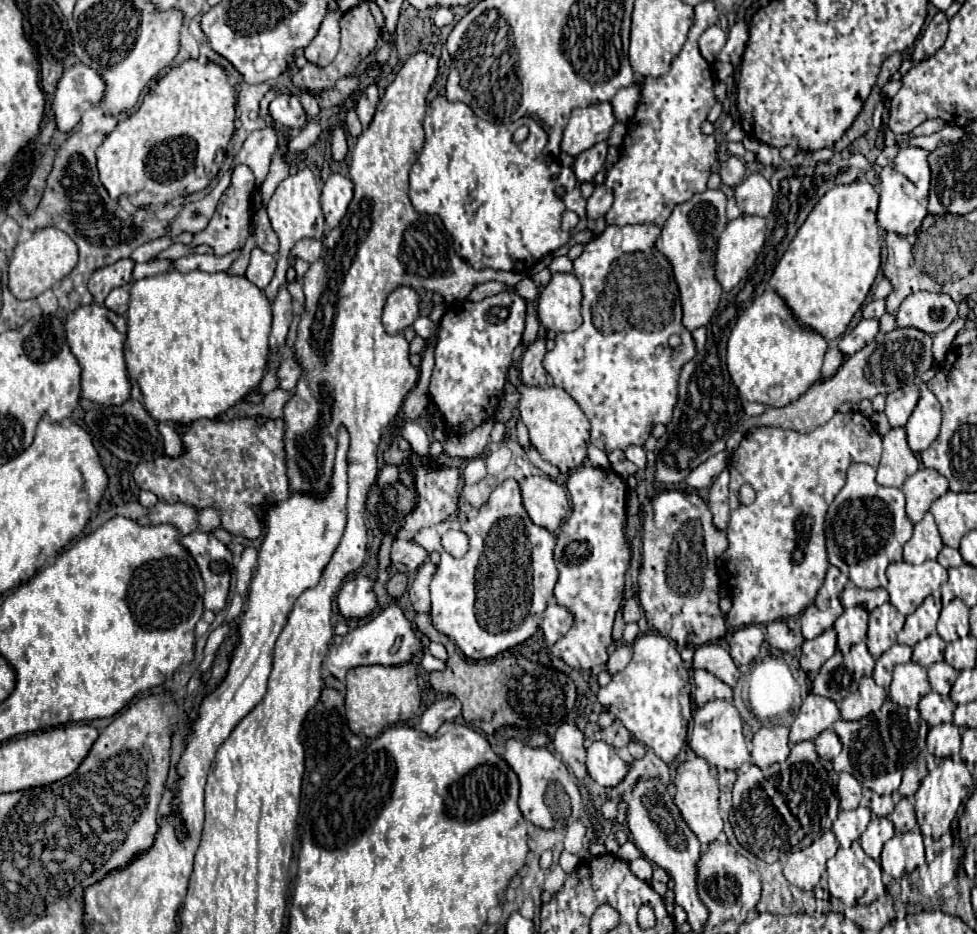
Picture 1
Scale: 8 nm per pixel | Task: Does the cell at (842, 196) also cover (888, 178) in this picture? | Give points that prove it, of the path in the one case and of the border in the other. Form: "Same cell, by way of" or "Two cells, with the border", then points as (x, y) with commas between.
Two cells, with the border (876, 185), (877, 189), (879, 189), (880, 194), (880, 201), (878, 204), (877, 211), (877, 223), (880, 225), (880, 228), (883, 231), (883, 233)

